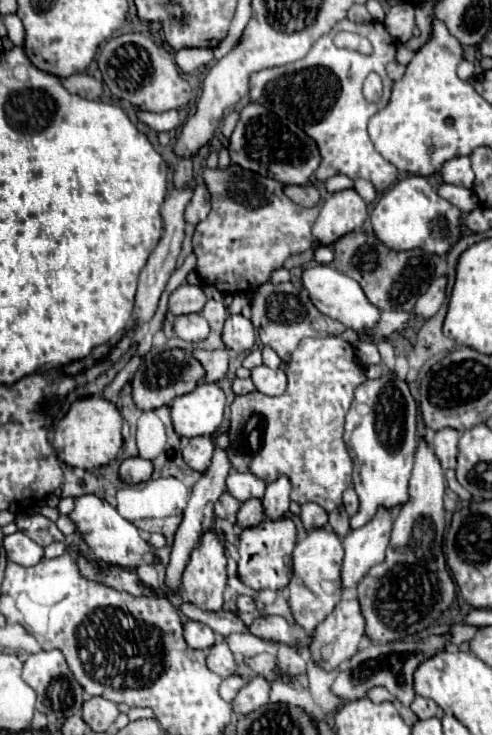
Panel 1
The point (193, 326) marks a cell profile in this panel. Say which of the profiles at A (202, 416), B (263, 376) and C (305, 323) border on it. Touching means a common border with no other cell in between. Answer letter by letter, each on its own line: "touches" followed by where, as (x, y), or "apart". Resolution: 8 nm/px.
A: apart
B: apart
C: apart

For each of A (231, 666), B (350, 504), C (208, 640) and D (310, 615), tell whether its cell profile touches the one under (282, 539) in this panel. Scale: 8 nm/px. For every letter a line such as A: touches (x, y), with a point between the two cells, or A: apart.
A: apart
B: apart
C: apart
D: touches (293, 566)

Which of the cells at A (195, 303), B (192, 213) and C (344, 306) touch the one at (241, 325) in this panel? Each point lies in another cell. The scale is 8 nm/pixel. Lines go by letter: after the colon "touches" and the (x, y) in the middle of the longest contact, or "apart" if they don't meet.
A: apart
B: apart
C: apart

